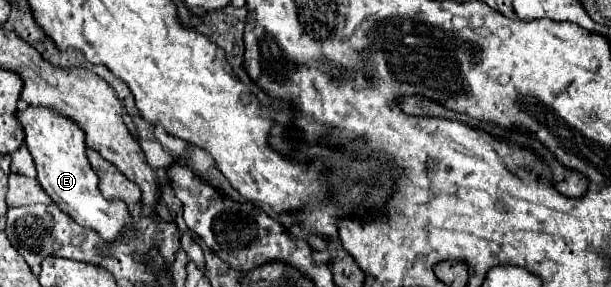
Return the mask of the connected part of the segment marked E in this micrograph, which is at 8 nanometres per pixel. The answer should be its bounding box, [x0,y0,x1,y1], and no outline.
[17,107,131,241]

